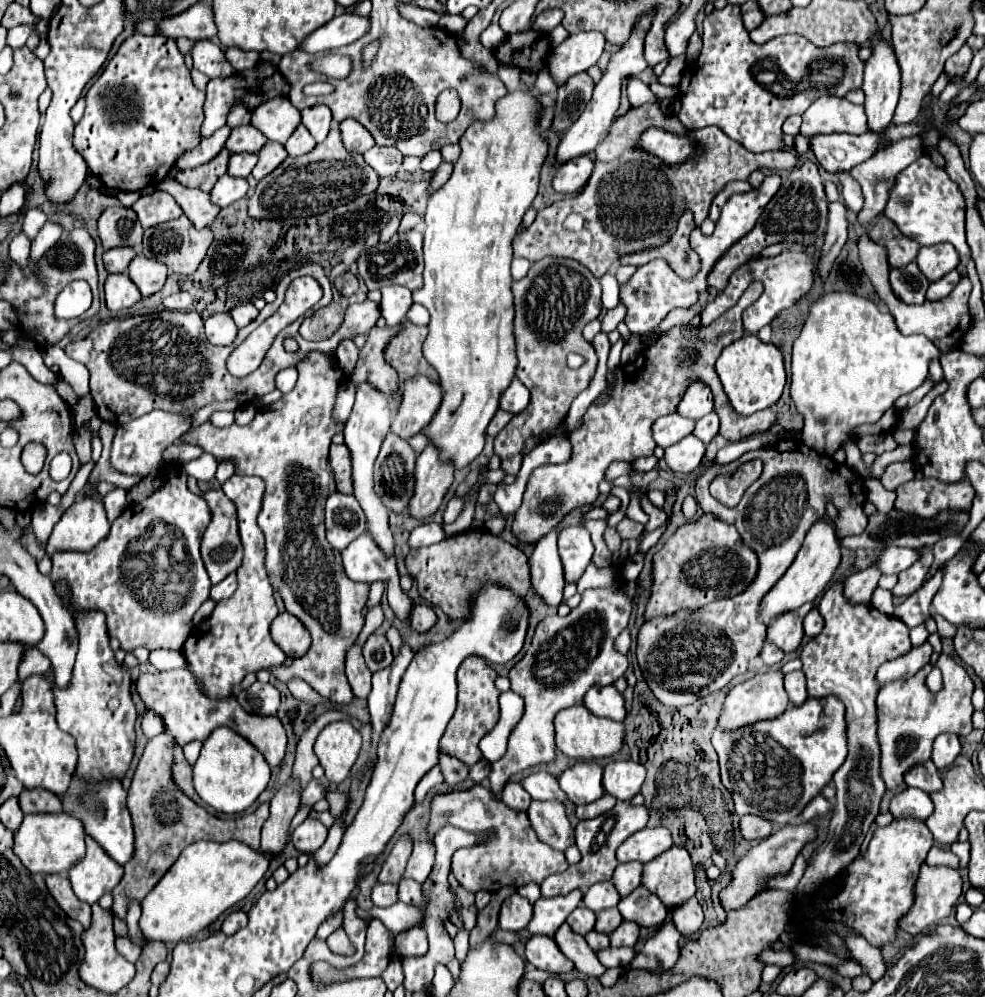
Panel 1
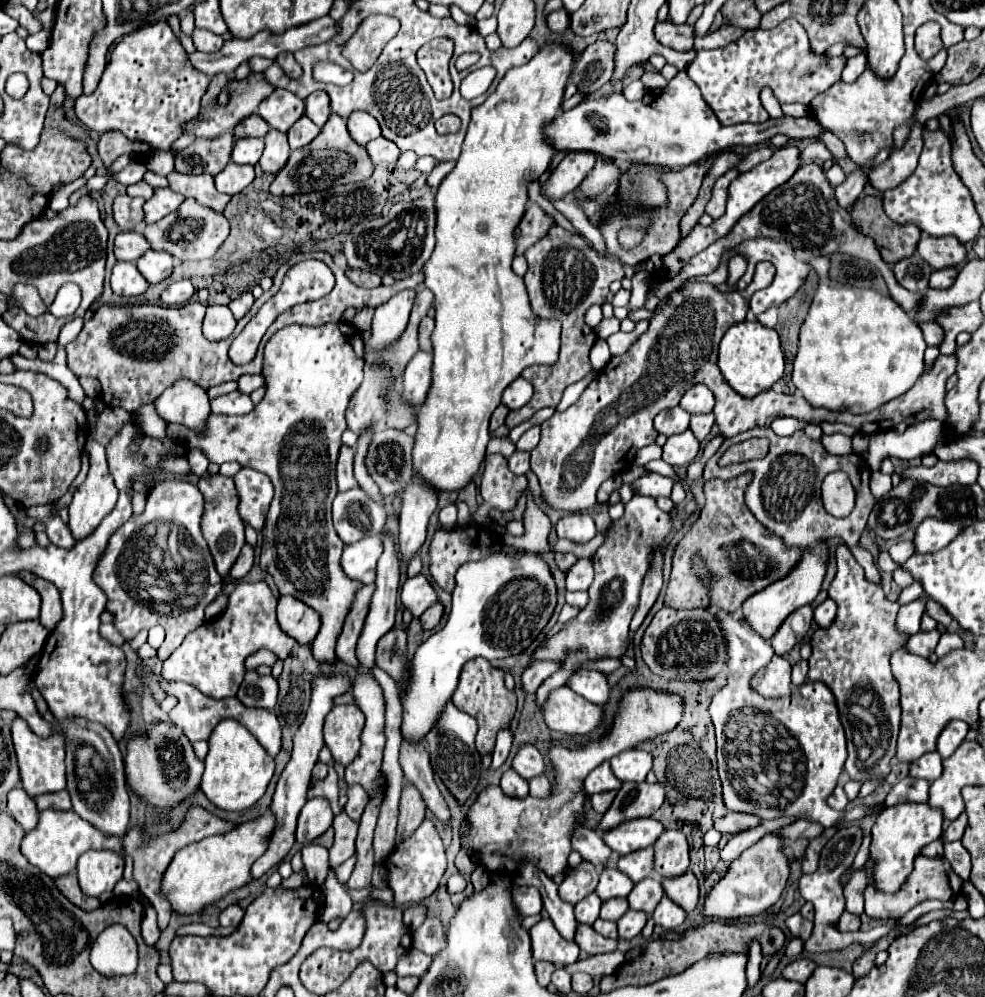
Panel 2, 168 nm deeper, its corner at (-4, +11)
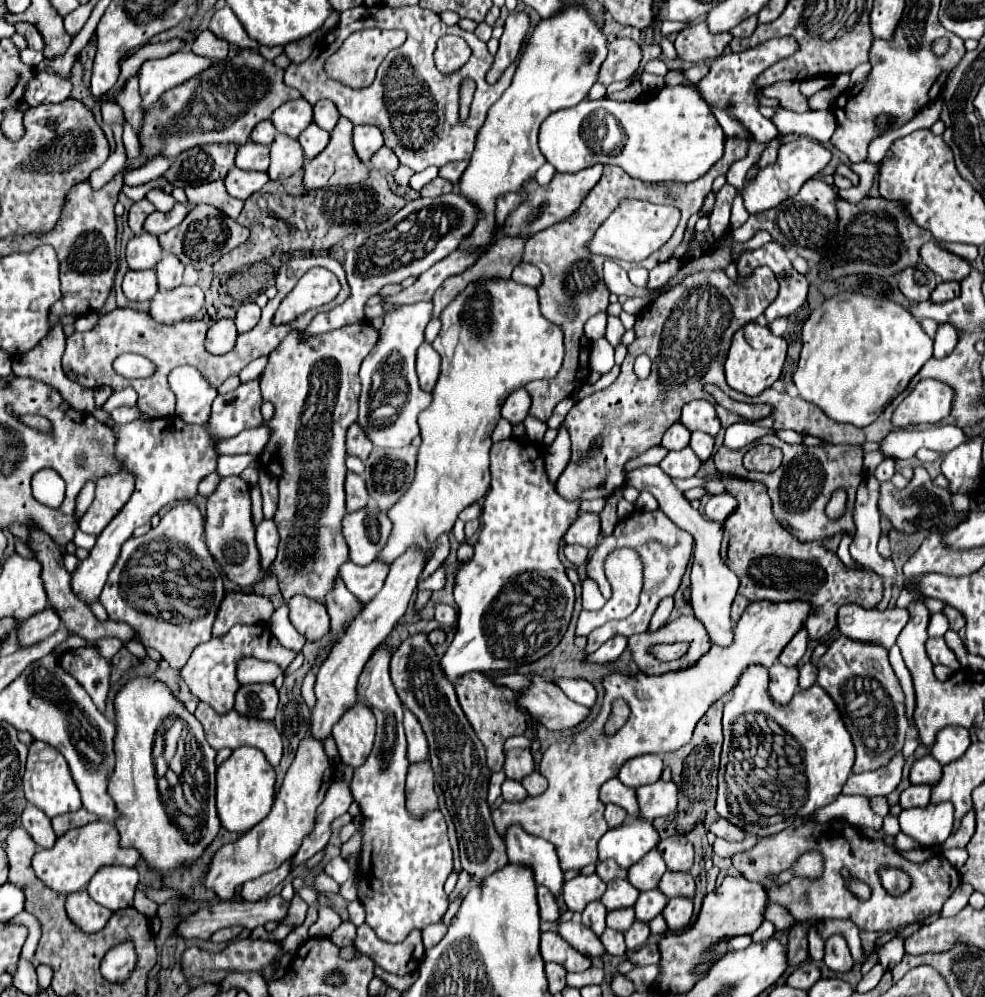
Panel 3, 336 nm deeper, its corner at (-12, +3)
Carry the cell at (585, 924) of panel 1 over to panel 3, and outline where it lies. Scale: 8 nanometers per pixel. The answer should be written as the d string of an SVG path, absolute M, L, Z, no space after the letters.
M593 901L583 911L583 925L587 925L595 935L601 935L605 931L605 915L607 909L601 901Z

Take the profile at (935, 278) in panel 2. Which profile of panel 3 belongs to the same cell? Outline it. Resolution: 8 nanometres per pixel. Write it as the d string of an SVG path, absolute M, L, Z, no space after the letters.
M943 281L931 293L931 301L933 303L945 303L945 301L951 301L951 299L959 297L959 293L961 293L961 287L959 287L957 281Z

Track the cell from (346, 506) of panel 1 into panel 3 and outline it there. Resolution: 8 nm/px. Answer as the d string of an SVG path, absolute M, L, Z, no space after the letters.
M375 503L355 513L347 513L343 519L343 537L349 547L349 561L357 565L375 561L381 547L385 547L389 533L391 521L375 507Z

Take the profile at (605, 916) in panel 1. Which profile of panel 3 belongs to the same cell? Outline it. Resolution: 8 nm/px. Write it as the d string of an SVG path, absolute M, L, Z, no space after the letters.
M617 909L607 913L607 927L625 933L635 923L635 911L633 909Z

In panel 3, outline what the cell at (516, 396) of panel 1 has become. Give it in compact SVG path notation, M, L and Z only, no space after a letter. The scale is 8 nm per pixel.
M519 389L519 391L515 391L515 393L503 403L503 407L501 407L501 417L507 419L511 425L517 425L517 423L521 423L521 421L527 417L529 405L531 405L531 399L529 399L527 391L525 391L525 389Z

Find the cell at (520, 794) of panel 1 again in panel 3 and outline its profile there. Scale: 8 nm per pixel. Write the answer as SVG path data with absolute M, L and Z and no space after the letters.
M505 781L503 783L503 799L505 801L523 801L527 797L527 791L519 781Z

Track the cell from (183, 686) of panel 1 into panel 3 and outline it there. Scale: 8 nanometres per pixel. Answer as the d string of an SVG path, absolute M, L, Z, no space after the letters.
M199 703L197 711L195 711L195 717L201 721L201 725L205 727L205 735L207 735L207 741L211 743L213 749L223 749L223 747L229 747L229 749L237 749L237 747L243 747L243 745L249 745L249 747L255 747L259 751L263 751L263 755L267 757L267 761L277 767L279 761L281 761L281 753L283 753L283 743L281 743L281 735L279 731L275 729L273 721L261 721L261 719L247 719L243 715L239 715L237 711L229 711L225 715L219 715L213 711L213 707L209 707L207 703Z

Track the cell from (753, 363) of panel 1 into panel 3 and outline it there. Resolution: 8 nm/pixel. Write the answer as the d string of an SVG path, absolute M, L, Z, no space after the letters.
M751 321L733 335L733 343L725 361L727 383L739 393L755 397L779 379L785 355L787 355L787 341L783 337L775 337L767 327L761 327L759 323Z

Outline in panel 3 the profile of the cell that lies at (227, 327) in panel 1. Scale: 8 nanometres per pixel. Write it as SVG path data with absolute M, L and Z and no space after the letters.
M219 319L207 331L205 349L211 355L225 355L235 345L235 339L237 339L237 331L233 319Z

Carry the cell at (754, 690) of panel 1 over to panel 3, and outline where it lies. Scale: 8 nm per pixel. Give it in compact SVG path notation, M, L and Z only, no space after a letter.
M779 661L769 667L769 693L777 703L789 703L797 691L797 667L785 667Z

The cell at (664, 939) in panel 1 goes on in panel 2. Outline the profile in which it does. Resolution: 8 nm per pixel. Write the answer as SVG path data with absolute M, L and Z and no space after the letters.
M663 897L659 907L653 911L653 921L663 927L665 931L675 931L675 927L679 927L685 921L685 911L679 909L671 899Z

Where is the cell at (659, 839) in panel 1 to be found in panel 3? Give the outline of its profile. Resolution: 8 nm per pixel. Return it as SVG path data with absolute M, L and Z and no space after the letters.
M627 819L623 825L609 829L599 839L599 861L613 859L619 867L629 869L653 847L657 847L659 835L645 819Z

